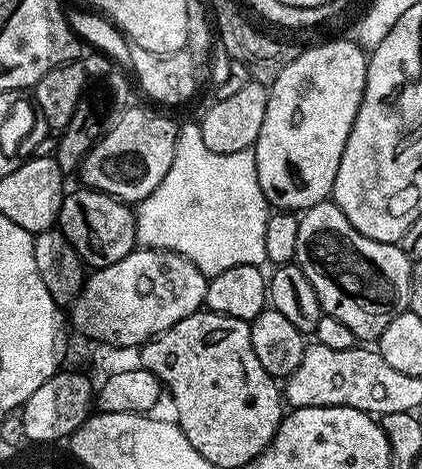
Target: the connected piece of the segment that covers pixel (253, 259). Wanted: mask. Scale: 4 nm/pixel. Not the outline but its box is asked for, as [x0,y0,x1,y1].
[134,120,270,279]

